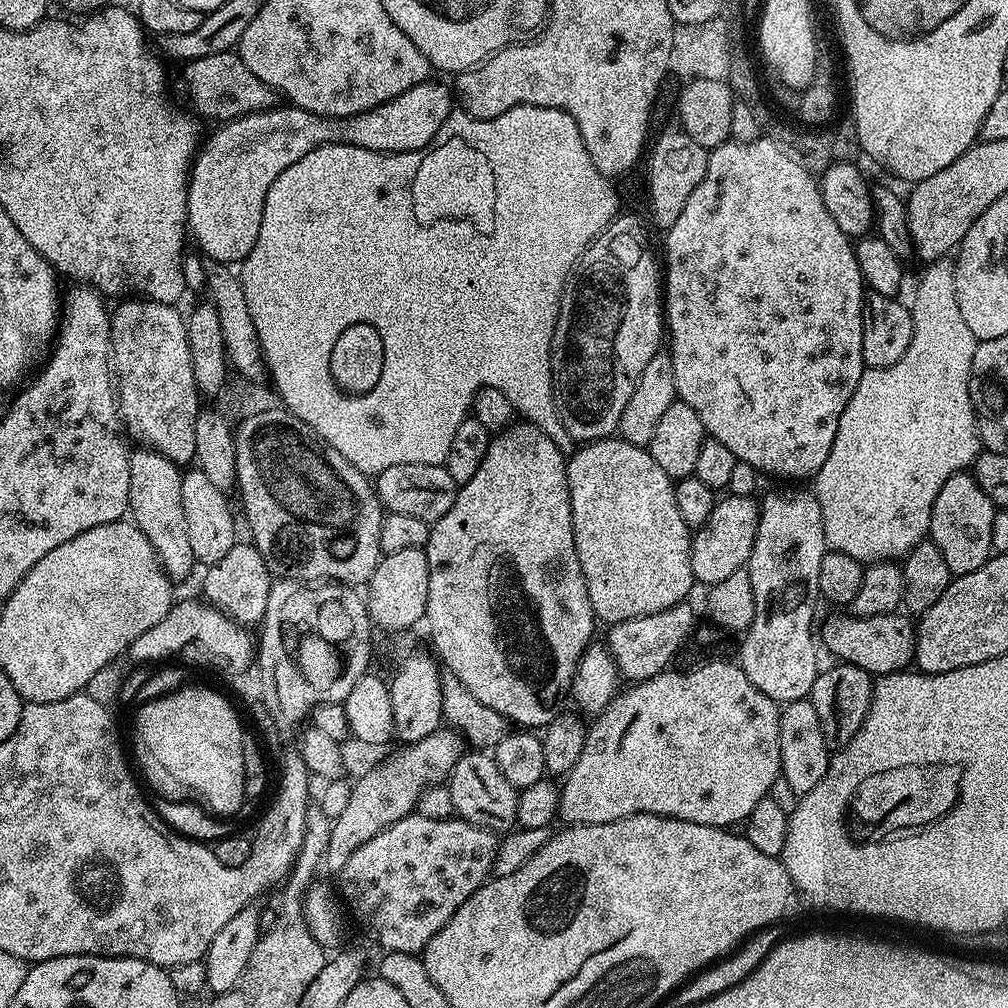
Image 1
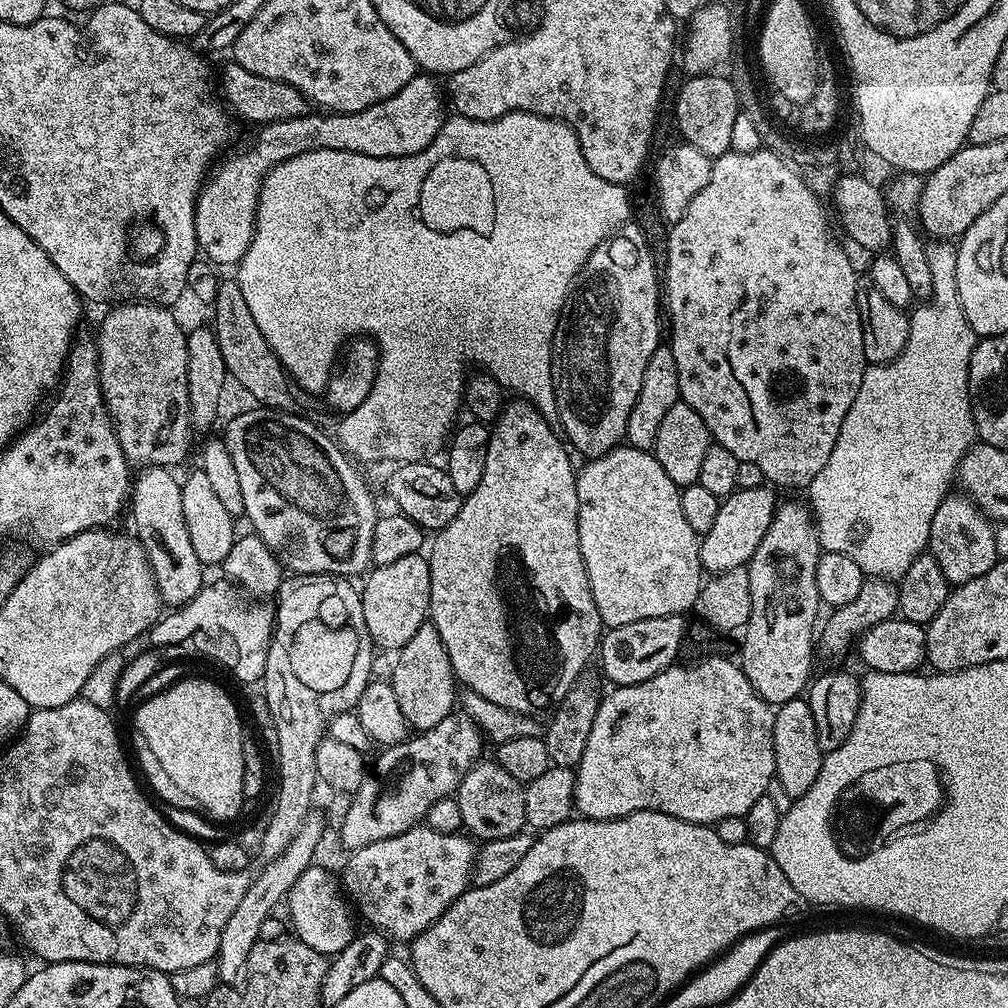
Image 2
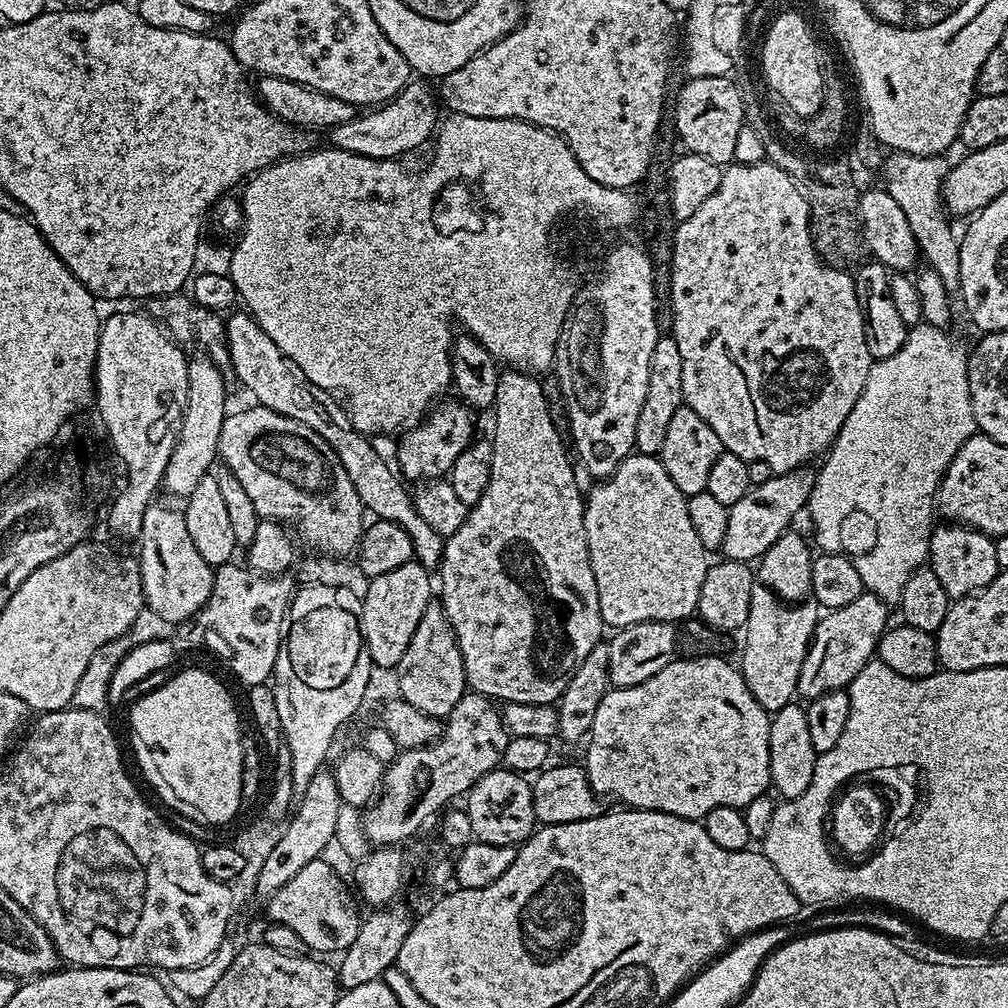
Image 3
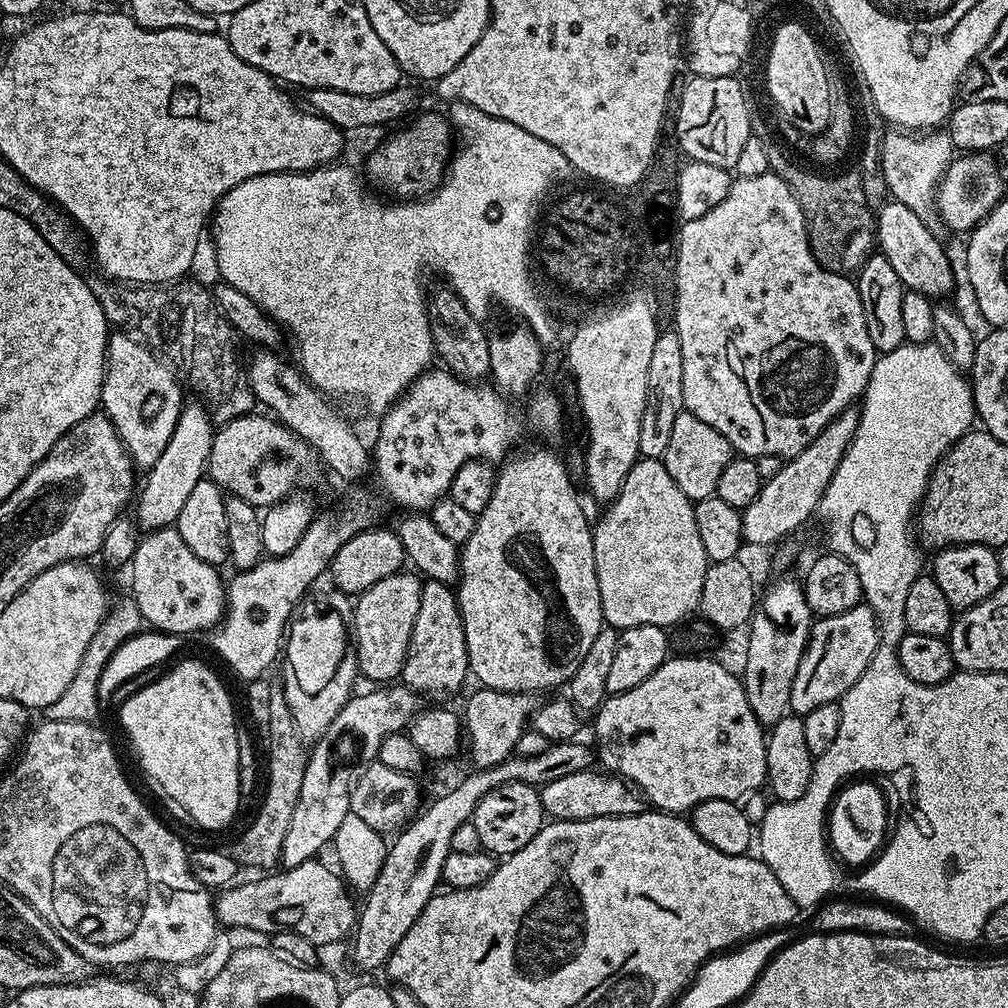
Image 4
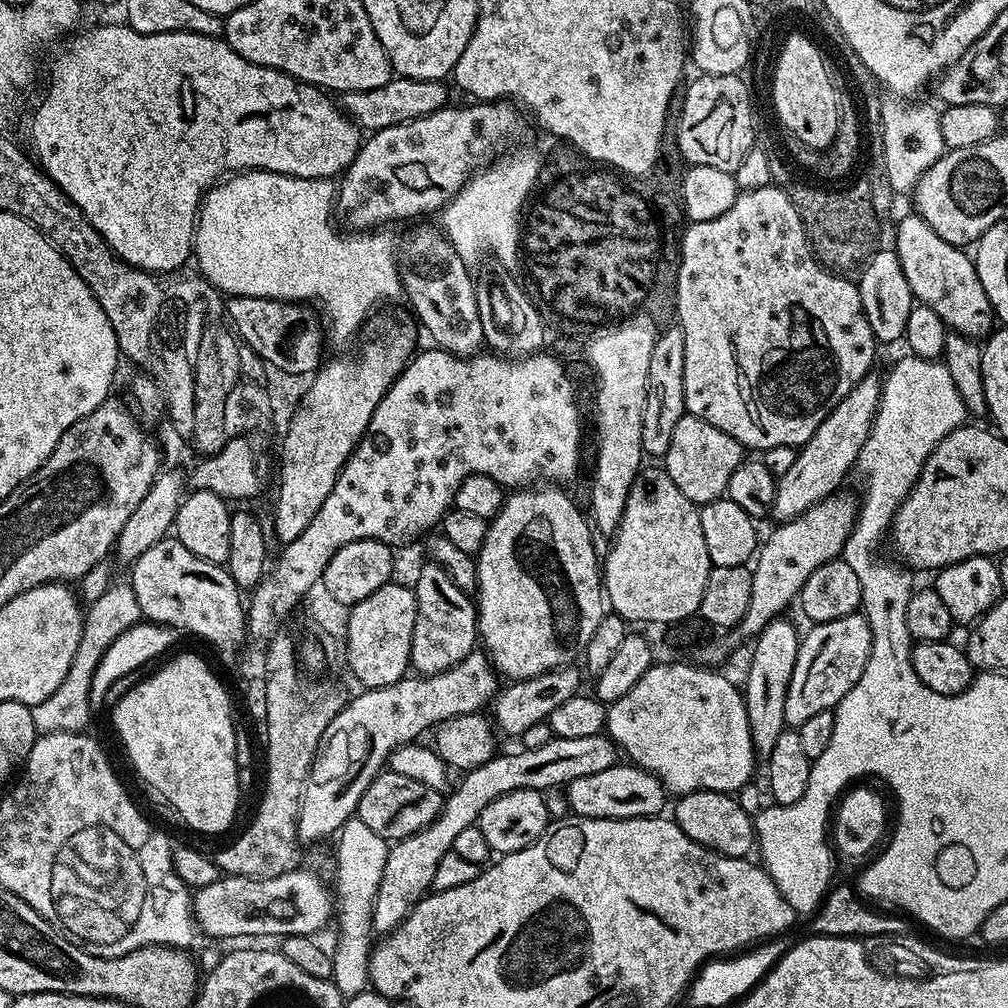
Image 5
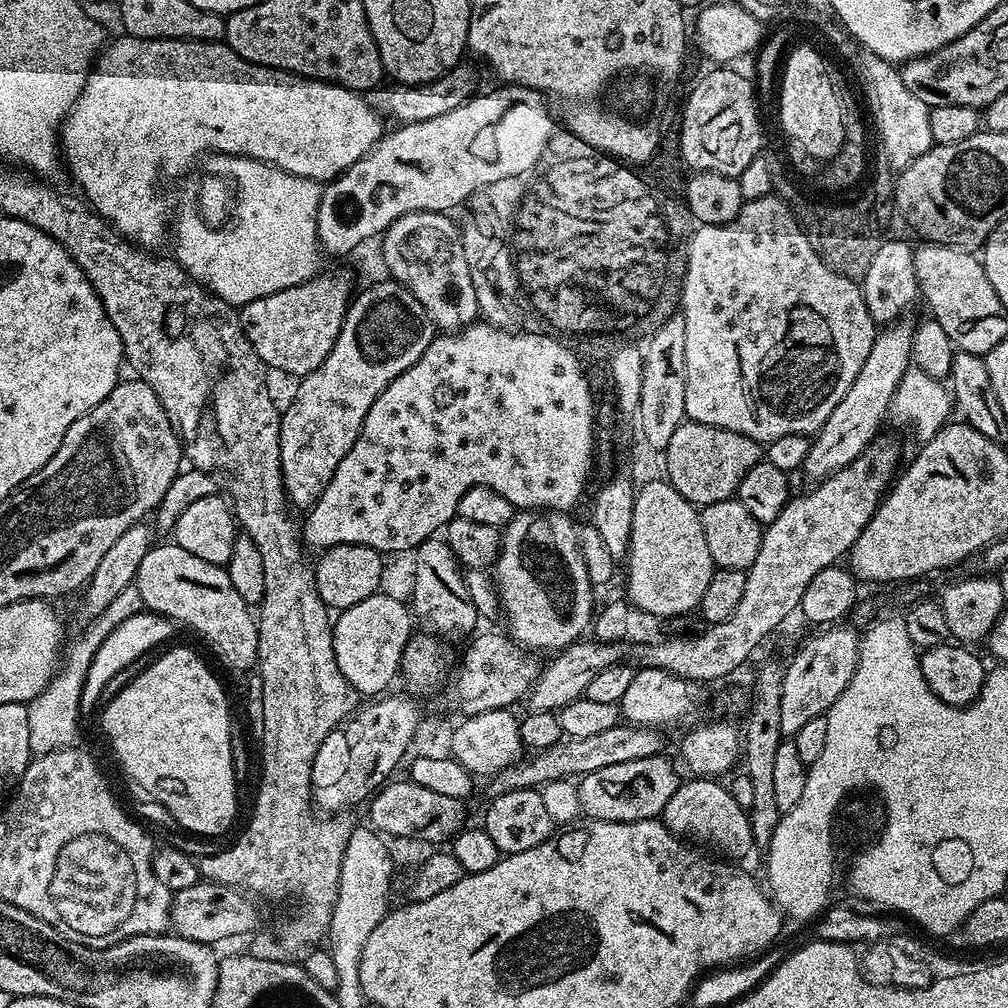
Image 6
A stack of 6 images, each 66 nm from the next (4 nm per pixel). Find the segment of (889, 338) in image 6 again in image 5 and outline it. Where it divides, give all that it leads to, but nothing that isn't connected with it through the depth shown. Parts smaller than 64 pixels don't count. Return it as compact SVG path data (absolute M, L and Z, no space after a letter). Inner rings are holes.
M873 370L865 374L826 414L826 418L814 430L814 434L797 451L794 458L794 466L786 470L786 474L779 476L776 482L776 493L772 503L771 515L777 516L777 521L792 520L798 514L812 508L819 500L824 500L837 491L836 488L844 480L844 475L850 473L856 467L856 459L866 442L866 438L872 429L872 423L876 417L876 411L880 405L880 386L882 383L881 373Z

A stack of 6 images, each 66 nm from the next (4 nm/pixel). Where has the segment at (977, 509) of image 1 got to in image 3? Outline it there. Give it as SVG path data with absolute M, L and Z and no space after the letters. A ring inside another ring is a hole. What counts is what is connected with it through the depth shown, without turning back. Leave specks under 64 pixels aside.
M944 522L933 527L927 563L938 576L951 601L964 596L975 596L1000 573L998 557L994 554L995 539L977 528L966 528L963 524Z

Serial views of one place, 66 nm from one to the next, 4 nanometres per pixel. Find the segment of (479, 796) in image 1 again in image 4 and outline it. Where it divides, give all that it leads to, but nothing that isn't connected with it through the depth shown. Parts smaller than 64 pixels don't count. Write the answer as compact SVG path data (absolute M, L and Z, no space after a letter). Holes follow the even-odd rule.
M510 782L490 790L490 794L478 802L470 823L474 830L478 830L483 851L491 852L497 858L507 858L522 850L522 846L526 846L526 842L530 842L530 838L540 832L546 823L546 813L540 793L533 785Z

